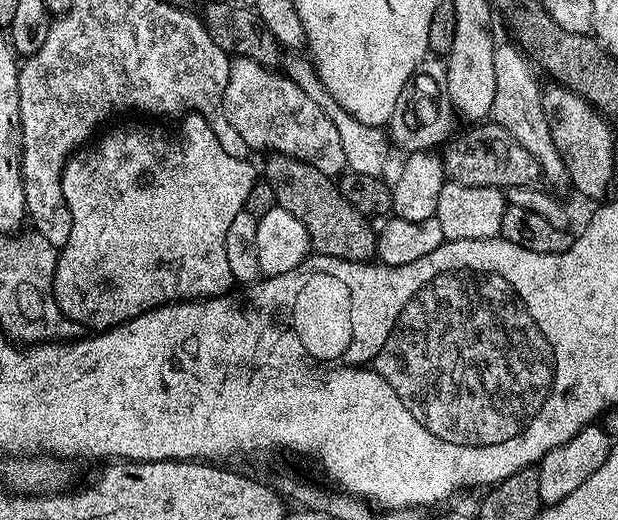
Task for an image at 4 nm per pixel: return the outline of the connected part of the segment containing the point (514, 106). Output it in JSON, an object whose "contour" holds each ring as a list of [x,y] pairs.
{"contour":[[[498,44],[493,55],[494,82],[496,91],[491,100],[491,117],[494,124],[505,127],[525,151],[529,151],[537,159],[540,174],[548,177],[555,185],[568,184],[565,163],[553,143],[553,135],[549,131],[547,116],[543,111],[541,85],[535,82],[531,74],[533,65],[530,60],[514,45]]]}

